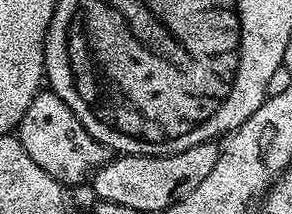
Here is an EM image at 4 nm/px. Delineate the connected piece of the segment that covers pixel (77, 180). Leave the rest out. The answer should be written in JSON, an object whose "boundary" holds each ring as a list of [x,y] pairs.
{"boundary":[[[40,91],[29,103],[29,111],[25,111],[19,123],[17,136],[21,147],[25,147],[29,156],[37,162],[37,167],[49,171],[49,175],[53,175],[53,179],[65,187],[79,185],[83,180],[84,184],[109,157],[109,150],[100,141],[93,139],[93,135],[85,131],[81,119],[77,119],[66,103],[50,91]]]}

